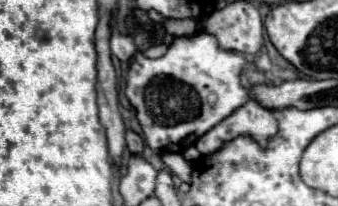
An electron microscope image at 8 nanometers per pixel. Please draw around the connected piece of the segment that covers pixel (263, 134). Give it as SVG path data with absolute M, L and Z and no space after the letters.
M249 99L231 117L223 119L219 125L207 131L207 135L203 135L195 143L195 147L201 155L209 155L217 151L225 141L231 141L241 133L247 133L257 143L265 145L277 133L277 121L270 110L264 109L259 103Z

